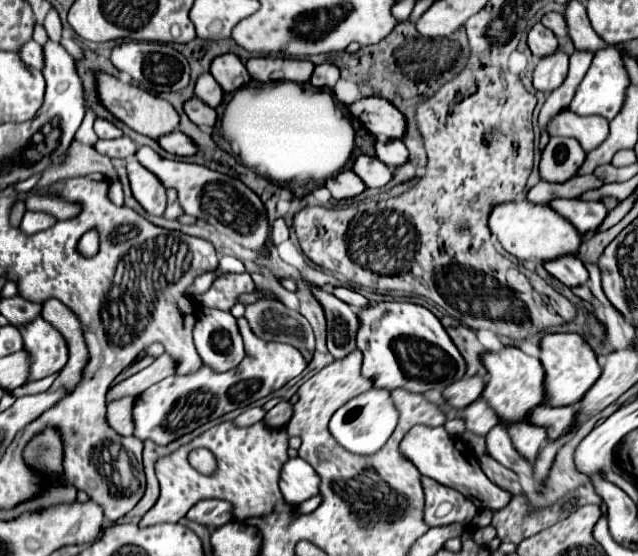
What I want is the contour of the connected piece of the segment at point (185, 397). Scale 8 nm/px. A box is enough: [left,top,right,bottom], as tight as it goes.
[133,318,305,446]

